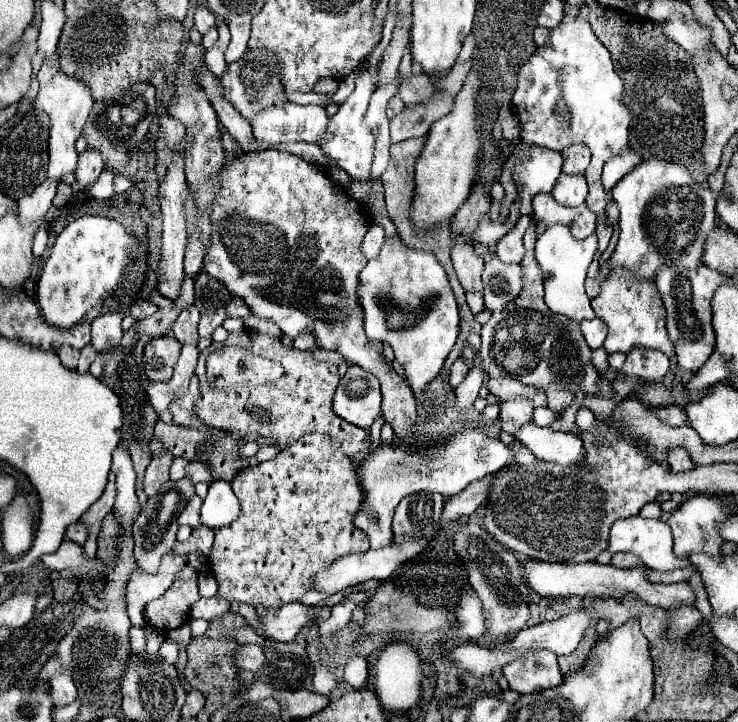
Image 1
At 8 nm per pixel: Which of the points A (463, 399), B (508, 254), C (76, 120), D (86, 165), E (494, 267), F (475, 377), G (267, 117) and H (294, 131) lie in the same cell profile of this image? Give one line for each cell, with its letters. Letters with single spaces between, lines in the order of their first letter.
A F
B
C
D
E
G H

